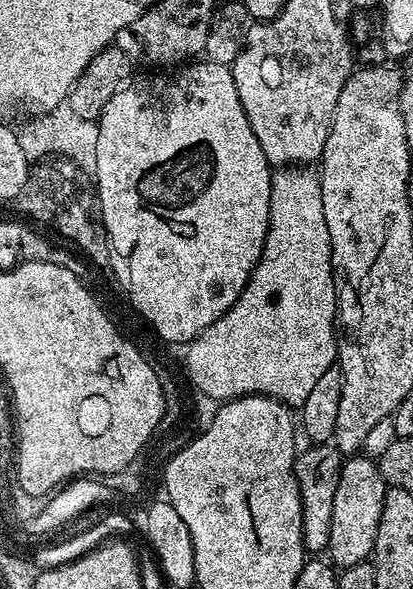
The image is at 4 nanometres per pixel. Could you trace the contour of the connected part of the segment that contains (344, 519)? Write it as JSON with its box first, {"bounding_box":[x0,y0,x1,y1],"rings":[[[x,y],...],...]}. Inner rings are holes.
{"bounding_box":[327,453,387,568],"rings":[[[358,453],[342,462],[341,476],[332,506],[330,541],[327,548],[328,562],[334,568],[354,567],[372,556],[386,490],[387,484],[381,476],[381,468],[374,460]]]}

